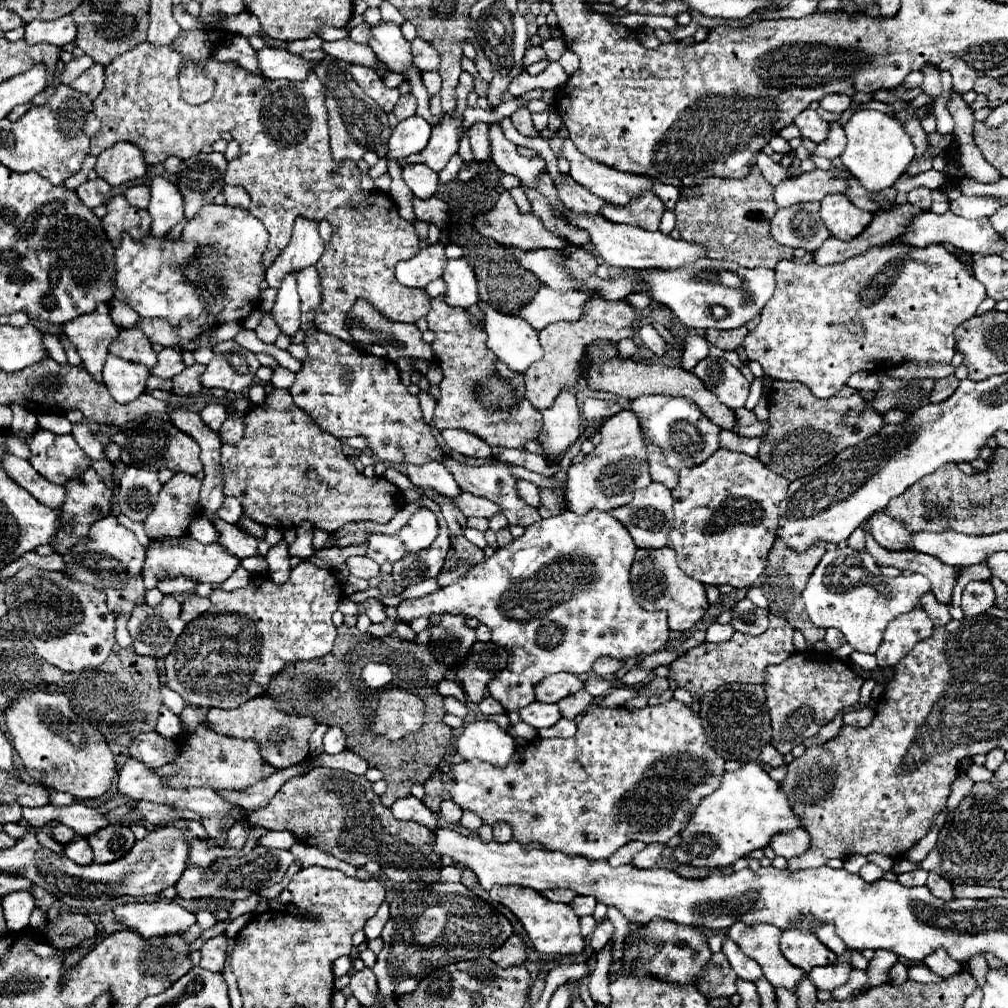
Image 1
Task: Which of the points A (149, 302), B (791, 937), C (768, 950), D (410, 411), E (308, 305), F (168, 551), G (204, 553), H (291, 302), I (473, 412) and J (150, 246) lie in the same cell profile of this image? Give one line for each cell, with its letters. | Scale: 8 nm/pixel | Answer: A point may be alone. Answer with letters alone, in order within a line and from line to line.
A J
B
C
D
E
F G
H
I

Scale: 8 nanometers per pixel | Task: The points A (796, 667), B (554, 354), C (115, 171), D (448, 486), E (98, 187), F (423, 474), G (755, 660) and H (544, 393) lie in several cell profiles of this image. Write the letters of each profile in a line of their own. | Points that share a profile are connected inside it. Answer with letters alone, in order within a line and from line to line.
A
B H
C
D F
E
G

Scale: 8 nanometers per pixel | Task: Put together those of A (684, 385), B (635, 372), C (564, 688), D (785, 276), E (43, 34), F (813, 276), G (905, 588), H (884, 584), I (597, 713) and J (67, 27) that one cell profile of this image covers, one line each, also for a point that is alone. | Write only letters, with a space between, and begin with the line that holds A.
A B
C
D F
E J
G H
I

